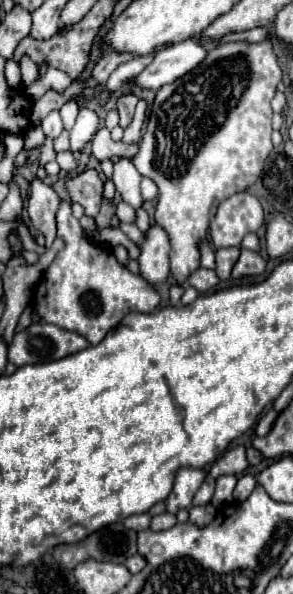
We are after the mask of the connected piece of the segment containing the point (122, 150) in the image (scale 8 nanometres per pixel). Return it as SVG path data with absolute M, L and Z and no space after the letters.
M94 136L92 140L92 154L98 160L112 158L112 156L134 156L138 146L126 146L122 142L112 142L110 136Z

